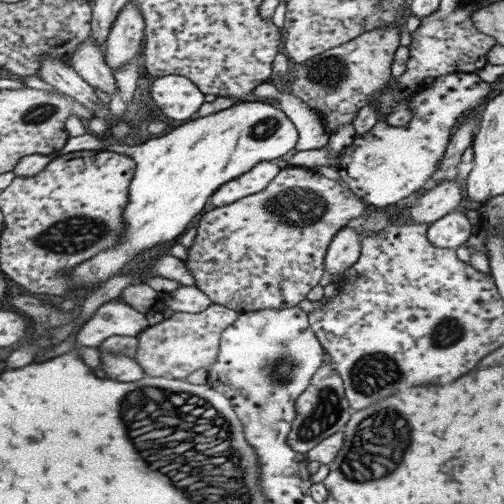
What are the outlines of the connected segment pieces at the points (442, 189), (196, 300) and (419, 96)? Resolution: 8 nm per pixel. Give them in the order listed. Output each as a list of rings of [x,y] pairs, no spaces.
[[[454,179],[444,180],[418,198],[418,202],[410,207],[410,220],[416,224],[431,225],[439,218],[450,214],[462,200],[462,192],[454,183]]]
[[[194,284],[180,285],[178,290],[170,293],[160,293],[158,300],[156,300],[156,307],[154,310],[166,310],[169,308],[173,312],[188,312],[197,313],[206,310],[213,302],[208,299],[208,296],[204,292],[200,291],[200,288],[194,286]]]
[[[452,72],[436,78],[434,83],[426,83],[424,90],[417,90],[416,94],[405,100],[413,110],[412,120],[406,126],[390,126],[380,118],[369,132],[356,136],[350,146],[345,146],[340,151],[336,167],[341,180],[348,189],[373,208],[396,204],[408,198],[410,194],[422,190],[437,171],[439,162],[445,155],[452,134],[450,129],[460,122],[460,118],[467,110],[478,108],[490,91],[490,83],[480,79],[476,72]]]

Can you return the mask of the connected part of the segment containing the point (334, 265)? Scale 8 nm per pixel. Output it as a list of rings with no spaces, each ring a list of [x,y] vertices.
[[[344,227],[328,246],[324,258],[324,269],[328,274],[342,274],[352,268],[361,256],[361,235],[356,230]]]

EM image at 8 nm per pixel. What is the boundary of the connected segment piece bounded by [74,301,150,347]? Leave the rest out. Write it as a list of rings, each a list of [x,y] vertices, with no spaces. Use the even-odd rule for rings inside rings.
[[[106,302],[82,325],[74,347],[98,347],[109,336],[137,337],[150,325],[147,317],[123,302]]]

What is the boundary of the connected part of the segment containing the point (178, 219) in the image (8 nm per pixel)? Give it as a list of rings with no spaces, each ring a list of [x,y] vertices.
[[[250,98],[206,117],[187,121],[170,133],[144,141],[138,147],[126,146],[136,168],[121,218],[125,225],[120,244],[79,264],[69,278],[75,286],[101,286],[144,251],[181,237],[186,226],[200,215],[208,198],[220,186],[251,171],[262,161],[274,162],[284,156],[295,148],[298,139],[295,124],[282,109]]]

